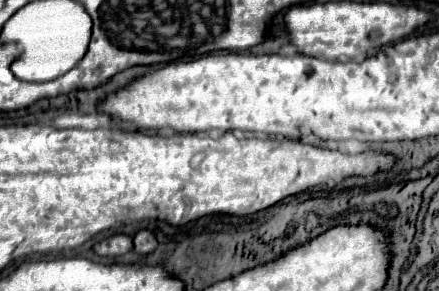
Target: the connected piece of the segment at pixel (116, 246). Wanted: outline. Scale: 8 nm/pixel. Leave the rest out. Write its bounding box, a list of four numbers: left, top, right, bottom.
[93,235,133,257]

